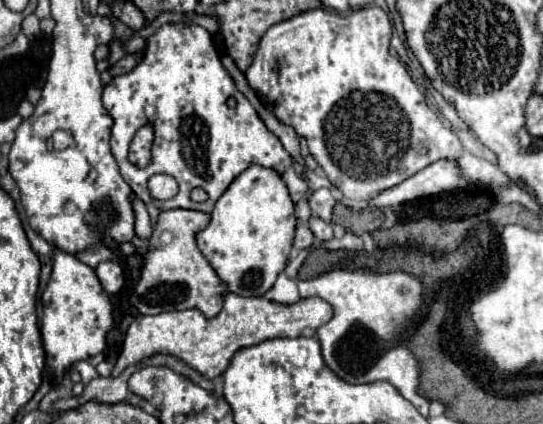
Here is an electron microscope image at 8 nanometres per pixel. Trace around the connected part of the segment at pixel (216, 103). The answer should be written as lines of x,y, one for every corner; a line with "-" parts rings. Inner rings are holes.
162,25
160,31
146,41
142,63
130,73
114,77
114,81
104,87
102,103
114,121
110,147
124,181
146,205
152,203
162,211
194,209
210,213
228,185
250,165
274,169
280,175
292,165
292,157
280,139
266,129
252,103
236,89
210,33
198,25
-
228,97
236,99
236,109
226,105
-
146,123
152,123
156,133
152,163
138,169
126,155
134,133
-
156,173
172,175
178,181
180,191
174,199
152,199
146,183
148,177
-
194,187
202,187
208,193
204,203
190,199

